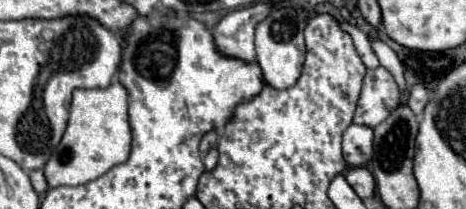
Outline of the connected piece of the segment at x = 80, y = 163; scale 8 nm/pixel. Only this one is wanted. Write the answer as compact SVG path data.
M120 82L102 90L74 90L68 128L60 146L44 166L50 188L64 184L80 186L100 178L112 166L124 164L130 156L130 140L132 132L128 124L128 94Z

